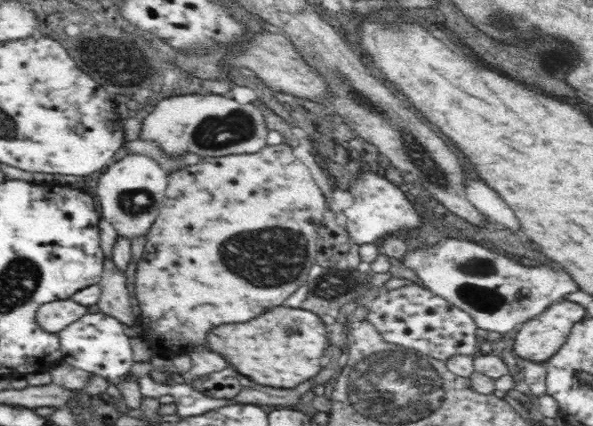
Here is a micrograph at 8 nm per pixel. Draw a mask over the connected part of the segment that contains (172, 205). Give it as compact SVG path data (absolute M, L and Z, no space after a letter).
M289 141L276 145L265 145L259 152L253 154L228 154L227 156L202 157L194 165L185 166L175 172L168 173L168 185L166 188L165 204L157 214L157 219L146 234L146 244L139 262L136 263L135 294L138 299L136 312L138 324L153 336L145 336L144 340L177 350L181 348L195 348L208 346L208 334L211 330L221 325L247 322L265 309L285 304L285 300L300 286L306 284L309 270L316 264L317 247L316 240L318 229L324 212L328 208L328 202L309 168L293 155L292 143Z

